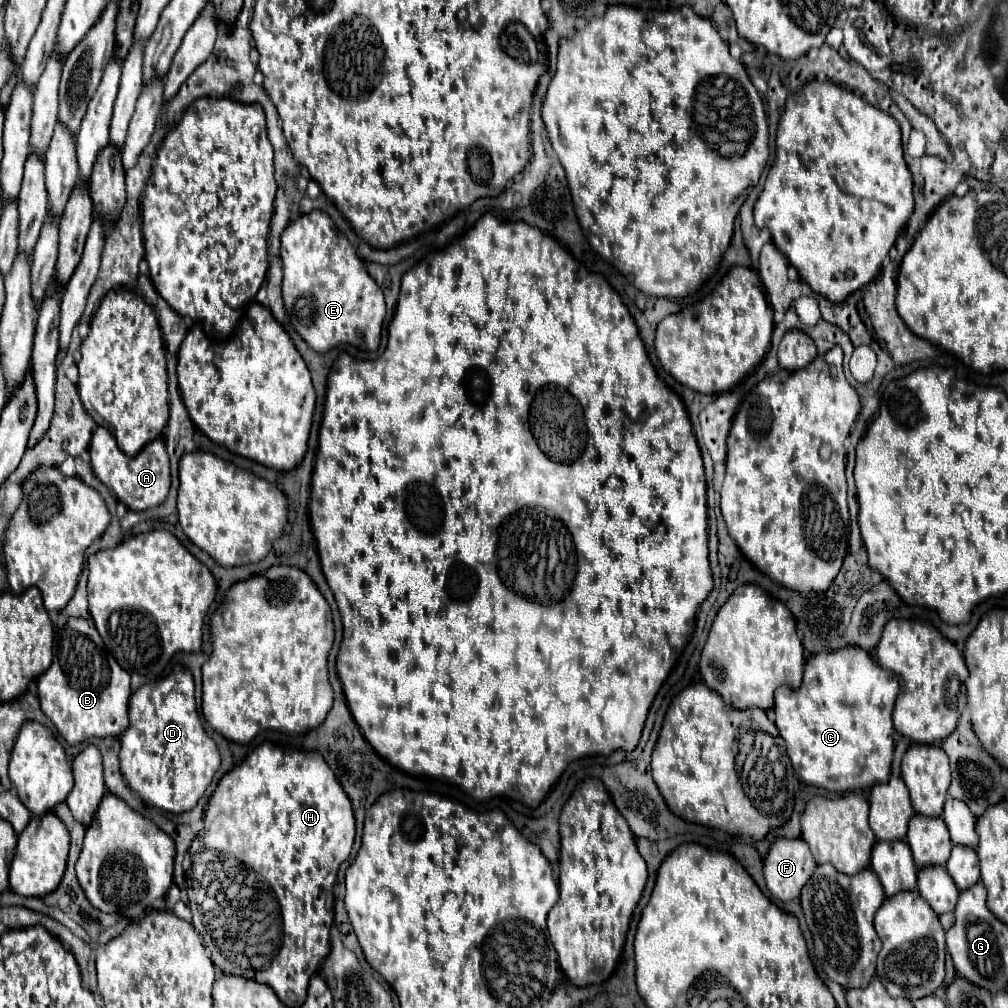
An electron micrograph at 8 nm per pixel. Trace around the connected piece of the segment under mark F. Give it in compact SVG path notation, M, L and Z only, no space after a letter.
M786 837L774 839L764 859L764 879L766 879L770 895L780 901L798 899L800 889L806 885L814 869L816 869L816 861L810 853L810 847L802 839L786 839Z

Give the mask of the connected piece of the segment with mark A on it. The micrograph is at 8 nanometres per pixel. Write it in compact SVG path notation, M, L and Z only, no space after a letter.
M96 427L94 435L92 435L92 441L90 441L90 463L92 463L92 469L94 469L96 477L118 497L118 501L122 501L132 511L142 511L142 509L148 509L148 507L156 507L168 495L170 463L168 463L168 455L164 451L164 441L162 439L154 439L138 455L128 457L118 449L116 439L108 429Z

